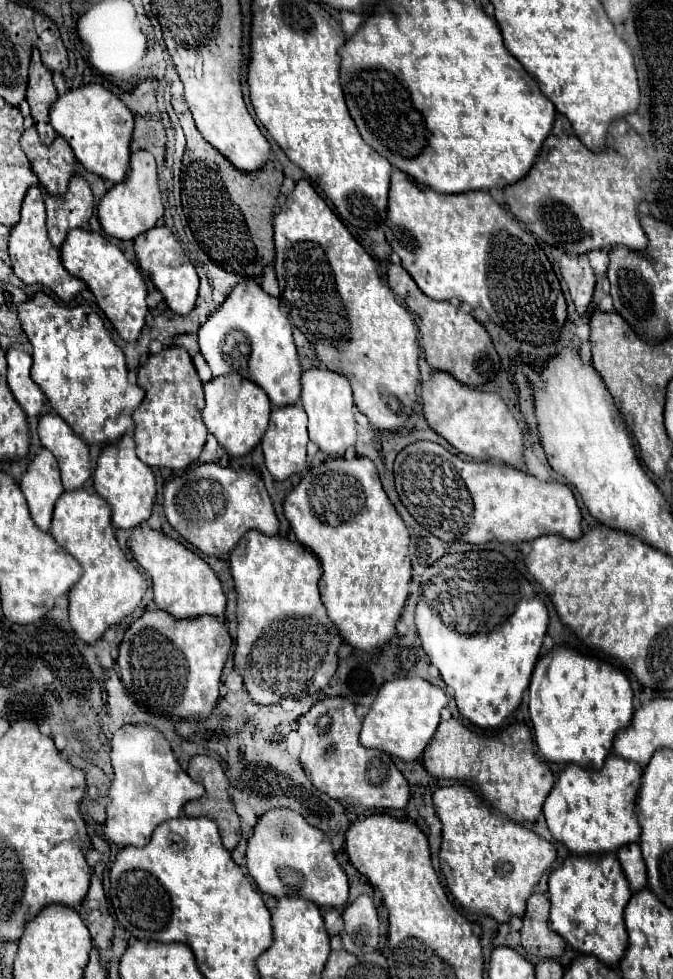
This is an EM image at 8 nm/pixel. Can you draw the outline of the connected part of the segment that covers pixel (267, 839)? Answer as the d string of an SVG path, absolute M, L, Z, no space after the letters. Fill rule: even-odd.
M288 807L270 809L258 819L252 837L248 839L246 859L250 877L266 895L276 899L302 897L320 907L340 907L348 901L348 877L336 861L328 835L310 827L300 813Z

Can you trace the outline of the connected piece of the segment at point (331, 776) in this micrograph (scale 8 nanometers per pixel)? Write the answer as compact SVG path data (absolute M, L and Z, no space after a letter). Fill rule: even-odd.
M326 697L326 699L318 701L316 705L312 705L310 711L298 719L298 725L300 725L298 733L304 739L304 745L300 751L300 761L302 761L304 771L310 775L314 787L324 791L332 799L340 799L340 795L350 795L358 805L368 807L368 809L370 807L374 807L374 809L402 809L402 807L406 807L408 797L410 797L410 787L408 787L406 777L398 771L398 767L394 765L394 761L388 753L362 747L362 743L358 741L360 723L362 721L356 717L354 703L350 703L348 699Z

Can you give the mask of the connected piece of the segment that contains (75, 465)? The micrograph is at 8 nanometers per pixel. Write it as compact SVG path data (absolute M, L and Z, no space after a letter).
M54 413L40 417L38 435L42 445L50 449L58 461L64 489L80 489L90 477L88 445L70 429L70 425L60 415Z

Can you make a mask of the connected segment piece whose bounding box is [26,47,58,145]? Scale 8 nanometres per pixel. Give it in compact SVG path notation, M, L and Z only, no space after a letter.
M34 47L32 51L32 63L30 63L30 79L28 79L28 91L26 91L26 99L30 103L32 109L32 117L34 117L34 125L38 129L38 135L42 139L42 143L52 143L56 137L56 131L50 125L50 105L58 99L58 91L52 83L52 71L44 67L44 63L40 61L40 53Z

